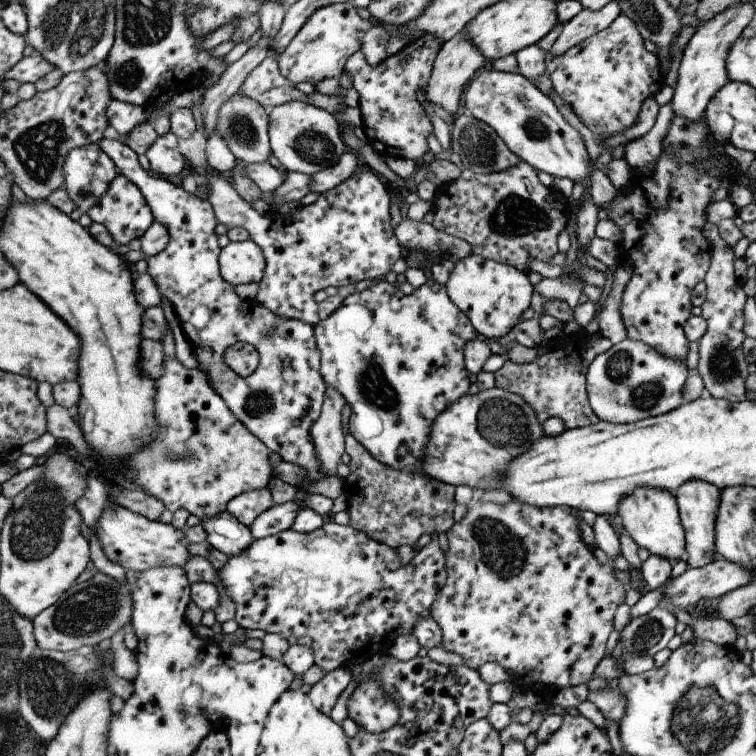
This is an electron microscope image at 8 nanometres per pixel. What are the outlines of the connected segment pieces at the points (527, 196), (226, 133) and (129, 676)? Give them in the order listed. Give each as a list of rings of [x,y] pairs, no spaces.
[[[523,161],[513,168],[491,174],[475,174],[463,169],[460,178],[437,191],[432,203],[434,222],[431,225],[434,228],[454,238],[466,240],[470,244],[471,254],[514,266],[524,272],[528,271],[534,260],[550,264],[550,260],[559,252],[558,235],[560,230],[567,227],[571,212],[568,199],[555,188],[544,186],[538,179],[537,171]]]
[[[238,92],[218,112],[216,132],[222,136],[230,152],[236,156],[237,160],[242,160],[246,164],[267,162],[270,156],[270,146],[268,139],[269,114],[268,110],[262,107],[256,100],[248,98]]]
[[[130,626],[122,627],[109,638],[109,646],[113,652],[111,663],[114,674],[121,679],[133,681],[139,673],[137,656],[135,651],[131,651],[124,645],[124,634],[131,630]]]

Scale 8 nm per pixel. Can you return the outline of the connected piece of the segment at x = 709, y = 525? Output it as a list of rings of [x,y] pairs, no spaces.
[[[690,480],[684,482],[676,490],[676,503],[678,504],[682,527],[686,534],[686,564],[689,568],[701,568],[713,562],[717,557],[716,522],[718,518],[718,506],[722,500],[722,490],[714,484],[702,482],[702,480]]]

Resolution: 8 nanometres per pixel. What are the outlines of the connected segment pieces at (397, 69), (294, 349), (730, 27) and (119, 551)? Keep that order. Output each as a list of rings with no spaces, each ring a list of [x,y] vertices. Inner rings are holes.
[[[426,32],[415,44],[406,45],[389,58],[380,57],[373,66],[366,62],[361,51],[348,58],[344,72],[350,74],[350,82],[358,94],[357,106],[362,116],[365,137],[373,150],[384,158],[392,155],[416,161],[430,152],[428,136],[432,134],[433,126],[416,94],[420,90],[425,92],[436,51],[440,51],[442,44],[440,38]]]
[[[109,133],[98,143],[102,152],[114,162],[119,174],[138,186],[152,210],[155,221],[166,226],[170,234],[168,246],[153,257],[146,259],[147,273],[154,280],[162,298],[168,298],[172,304],[184,335],[198,358],[198,369],[208,374],[210,386],[214,388],[218,396],[222,396],[222,400],[232,410],[232,414],[272,453],[279,454],[282,461],[303,468],[305,478],[310,481],[321,481],[330,477],[327,476],[326,471],[321,469],[321,462],[317,457],[311,437],[312,425],[321,414],[327,390],[327,385],[320,374],[320,353],[317,350],[313,327],[297,319],[280,318],[278,314],[274,314],[264,306],[257,305],[254,301],[240,299],[234,291],[235,286],[228,284],[220,276],[218,256],[221,247],[218,244],[219,235],[216,234],[216,226],[219,223],[207,199],[198,198],[186,192],[183,186],[175,186],[160,177],[150,176],[148,170],[140,166],[138,154],[124,142],[120,142],[115,135]],[[236,342],[248,343],[260,354],[258,368],[246,378],[238,376],[223,360],[226,349]]]
[[[742,3],[730,6],[722,14],[702,23],[702,26],[690,38],[690,42],[686,44],[682,58],[680,58],[678,80],[673,89],[674,97],[671,102],[674,114],[682,116],[683,121],[702,122],[706,120],[706,108],[712,96],[729,82],[726,72],[726,56],[728,56],[730,44],[734,44],[734,40],[742,35],[754,14],[753,4]]]
[[[108,506],[95,525],[97,537],[101,542],[104,554],[127,571],[147,571],[156,567],[179,566],[184,568],[190,556],[189,540],[183,529],[174,525],[151,521],[136,514],[126,507]]]

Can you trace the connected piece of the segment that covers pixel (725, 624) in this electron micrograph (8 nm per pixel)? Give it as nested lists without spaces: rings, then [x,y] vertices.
[[[676,610],[673,614],[677,620],[686,622],[694,631],[695,638],[706,640],[722,647],[730,647],[738,638],[734,624],[724,618],[694,618],[686,610]]]

